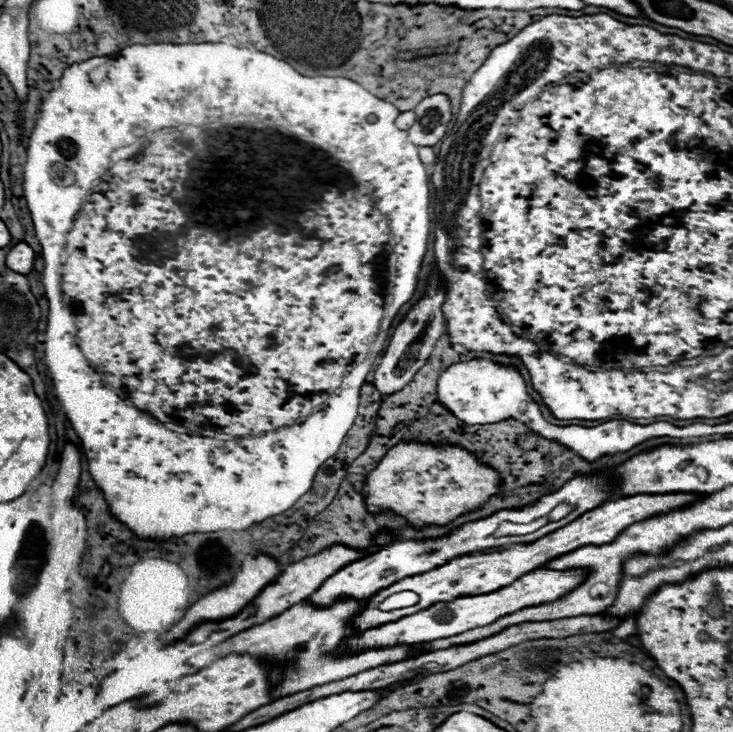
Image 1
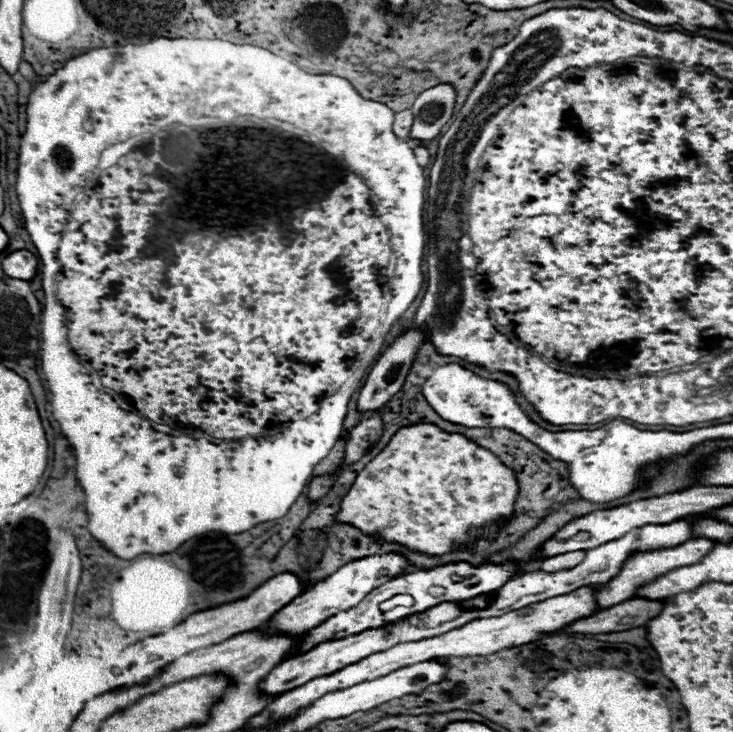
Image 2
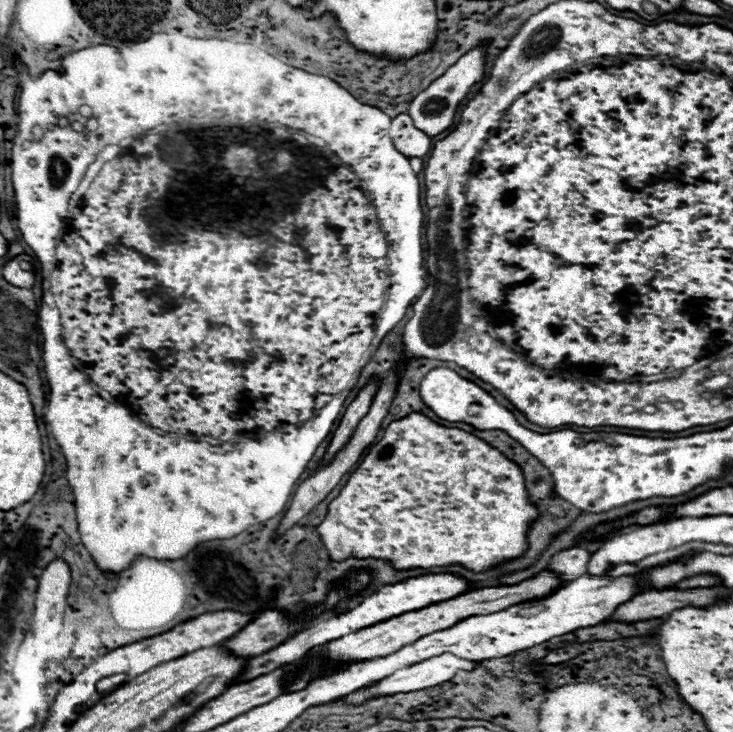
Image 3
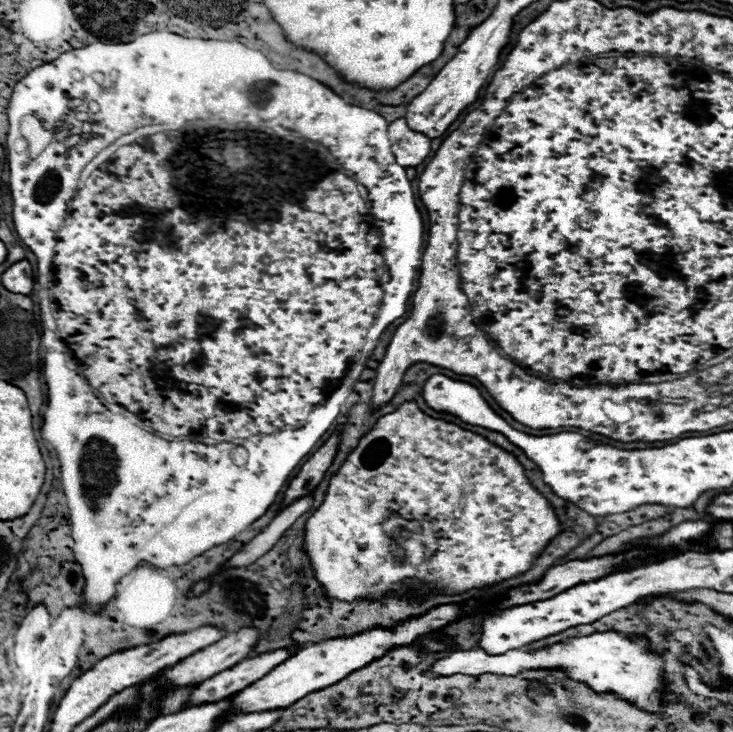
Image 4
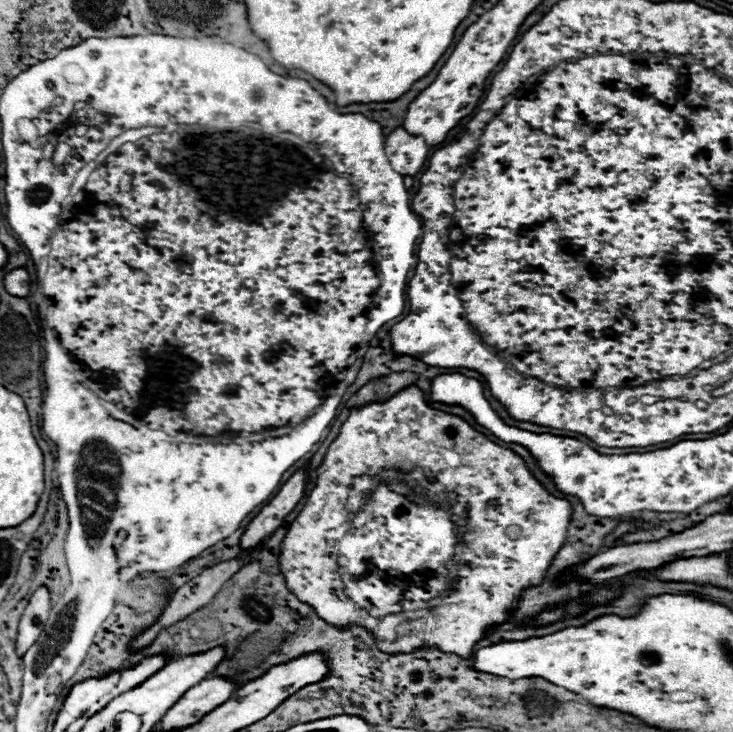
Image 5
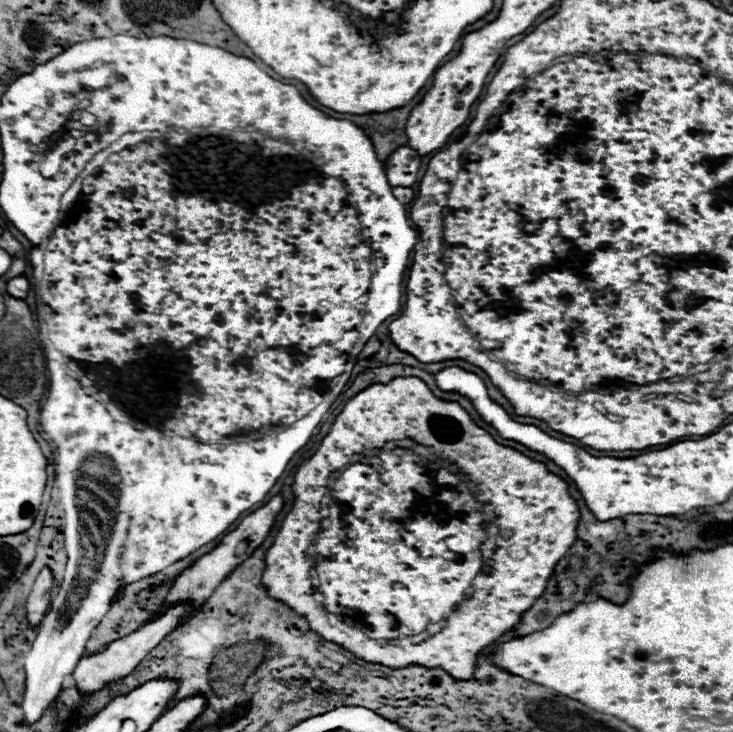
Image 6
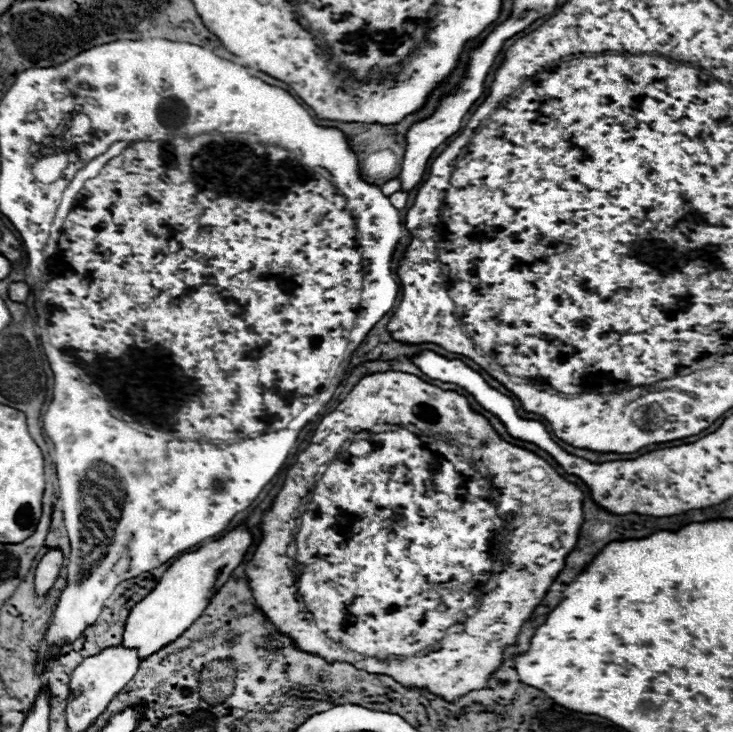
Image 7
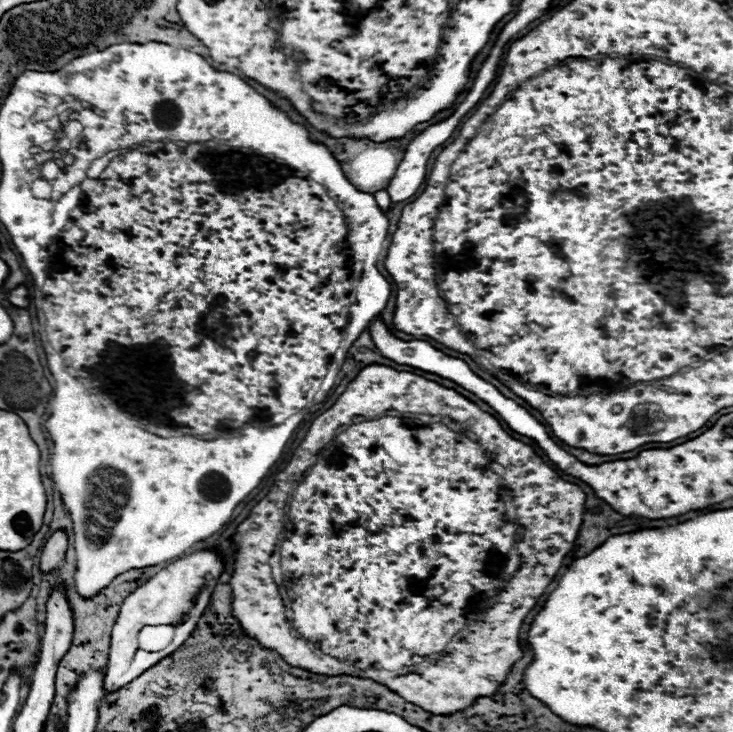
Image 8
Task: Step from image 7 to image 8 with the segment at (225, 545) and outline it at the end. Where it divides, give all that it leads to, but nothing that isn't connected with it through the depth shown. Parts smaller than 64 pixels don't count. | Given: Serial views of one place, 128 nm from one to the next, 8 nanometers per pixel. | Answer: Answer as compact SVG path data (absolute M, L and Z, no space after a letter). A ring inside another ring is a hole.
M200 550L188 556L178 558L168 568L160 570L154 578L150 578L146 584L142 584L136 592L132 592L116 618L114 630L112 630L112 642L110 642L110 654L108 654L108 672L104 678L104 686L110 692L116 692L124 684L138 678L144 670L160 662L160 658L172 654L178 646L182 646L192 630L196 628L204 608L210 602L210 596L218 584L220 574L226 568L226 558L220 556L216 550ZM148 624L172 624L174 626L174 640L158 652L146 652L138 646L138 634Z

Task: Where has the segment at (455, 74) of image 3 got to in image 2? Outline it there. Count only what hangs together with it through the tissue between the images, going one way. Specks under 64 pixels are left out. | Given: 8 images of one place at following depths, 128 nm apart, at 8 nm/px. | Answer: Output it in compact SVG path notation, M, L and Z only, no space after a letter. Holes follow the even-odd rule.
M438 84L430 90L424 90L410 108L414 114L410 136L424 142L434 140L444 124L452 118L454 102L456 92L450 84Z

